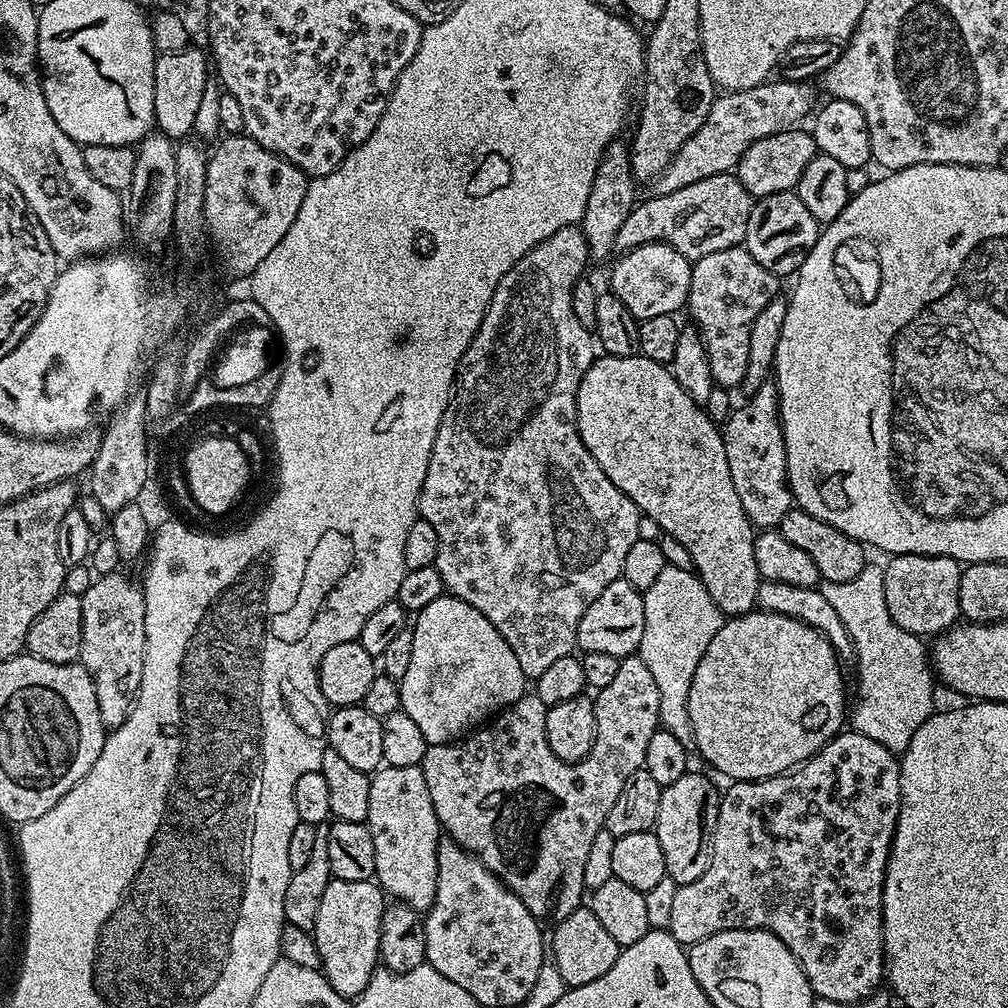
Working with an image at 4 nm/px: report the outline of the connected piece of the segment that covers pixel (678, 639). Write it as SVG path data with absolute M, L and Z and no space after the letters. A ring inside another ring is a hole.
M665 564L662 574L642 593L646 626L642 626L642 642L638 654L647 669L658 682L660 699L660 728L668 731L682 742L685 750L696 743L694 730L688 713L690 686L706 646L714 639L714 634L725 622L720 607L710 598L706 586L695 571L678 570L678 566Z

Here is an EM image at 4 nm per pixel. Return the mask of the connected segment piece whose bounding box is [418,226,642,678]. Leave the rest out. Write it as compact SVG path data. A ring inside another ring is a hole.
M579 227L563 228L550 238L546 238L538 246L534 246L521 258L515 266L498 282L494 290L494 298L490 298L490 306L482 318L482 326L474 334L466 354L462 354L458 375L454 381L452 399L448 401L442 414L442 422L438 426L438 434L434 438L434 450L430 454L430 466L426 466L426 478L420 491L419 515L434 531L438 533L438 552L434 567L440 572L444 591L449 596L457 596L462 602L474 606L478 614L490 618L490 622L506 638L510 650L514 650L514 658L518 658L518 666L522 666L525 678L535 678L558 658L566 658L577 651L576 631L582 614L610 586L610 582L621 579L622 562L626 562L626 554L630 546L640 539L639 520L642 513L636 509L634 502L602 474L602 466L594 462L594 454L586 450L576 425L576 395L578 386L592 365L594 353L594 336L582 321L576 317L576 308L572 305L572 287L576 279L590 264L588 243Z

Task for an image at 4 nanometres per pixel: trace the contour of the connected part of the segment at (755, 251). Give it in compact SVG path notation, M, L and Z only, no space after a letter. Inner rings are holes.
M795 191L779 192L761 196L753 203L750 210L750 222L746 222L743 247L747 248L754 262L758 262L758 266L766 266L766 270L770 270L778 278L785 278L784 276L788 275L791 277L800 271L802 262L806 262L806 254L810 254L814 242L818 242L821 231L822 225L816 221L814 214L810 214L810 210L806 210L802 198L798 198Z

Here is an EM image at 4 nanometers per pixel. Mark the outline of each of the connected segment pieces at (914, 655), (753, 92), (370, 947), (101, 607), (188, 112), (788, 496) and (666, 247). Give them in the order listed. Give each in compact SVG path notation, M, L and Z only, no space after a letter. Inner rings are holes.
M865 563L862 574L858 578L850 578L850 582L823 581L819 585L822 598L834 606L838 618L842 618L842 626L846 626L846 634L852 643L851 651L856 652L856 672L860 675L860 697L856 700L856 713L851 713L850 724L853 729L866 738L874 738L886 746L886 750L902 754L910 746L910 738L930 718L934 711L932 705L932 680L934 684L934 672L930 667L930 656L926 651L926 644L919 636L912 632L902 630L894 618L890 618L890 610L886 610L886 590L888 585L883 567L878 563Z
M776 78L757 88L717 95L706 122L702 122L702 126L698 126L698 130L694 130L686 142L682 142L678 154L674 154L672 161L651 181L651 195L674 194L674 190L702 182L702 178L723 172L731 173L740 163L742 154L754 142L758 142L758 138L770 138L770 134L788 132L801 123L799 120L808 111L813 111L812 92L808 88L811 87L804 82Z
M333 879L326 886L326 894L322 894L322 903L318 905L314 939L320 955L323 974L339 996L349 998L360 996L362 990L366 990L373 972L376 971L380 958L380 927L385 907L385 893L379 883L372 880L346 882Z
M123 571L111 572L109 576L96 576L93 584L85 592L82 592L80 601L82 602L82 650L80 651L79 663L92 675L94 682L94 694L98 694L98 714L102 716L105 729L111 730L119 728L122 722L128 720L128 715L132 709L132 704L136 701L138 690L142 686L142 670L144 669L144 659L146 658L146 610L144 609L144 590L139 583L128 584L128 580L123 576Z
M189 46L180 52L162 52L154 66L154 124L174 142L193 135L194 117L202 103L206 82L210 79L210 60L203 47Z
M769 382L743 402L745 404L741 408L739 405L722 424L726 462L730 462L730 482L734 482L734 490L738 490L738 498L742 498L742 510L746 510L746 518L749 522L757 529L772 530L782 522L782 514L786 514L794 506L792 492L788 488L786 442L780 421L780 395L776 393L775 383Z
M643 244L615 257L610 291L621 299L637 322L646 318L676 316L687 305L693 261L669 244Z

